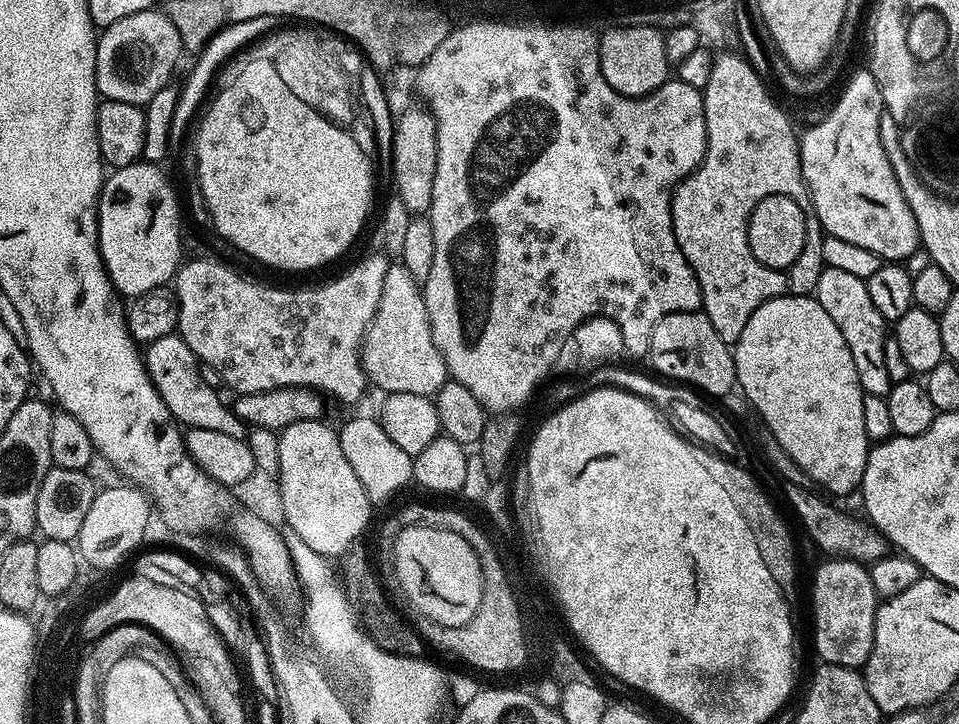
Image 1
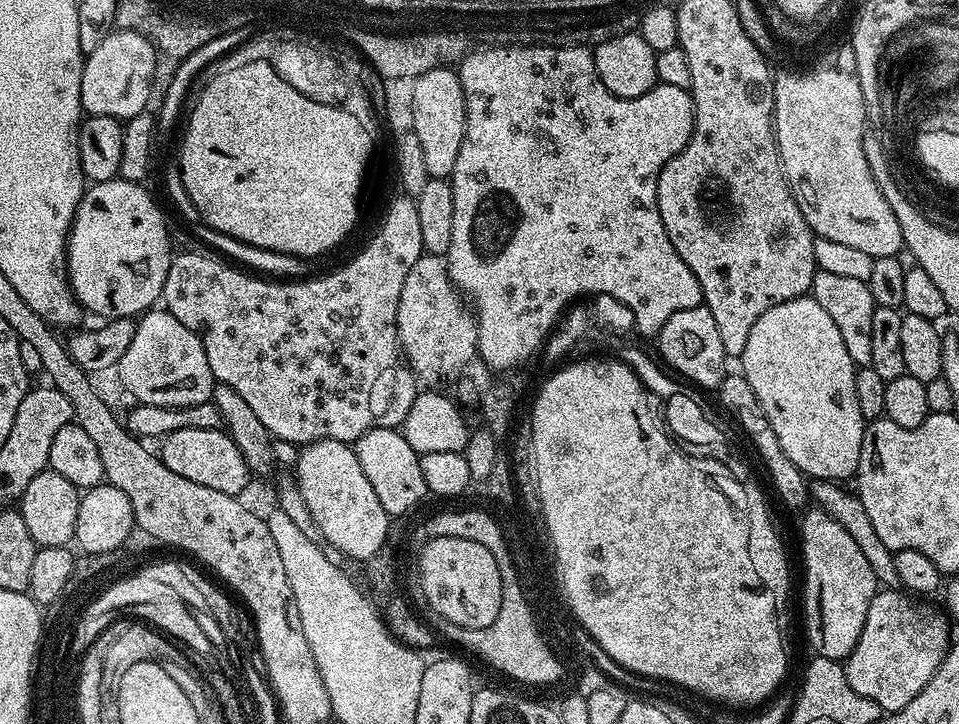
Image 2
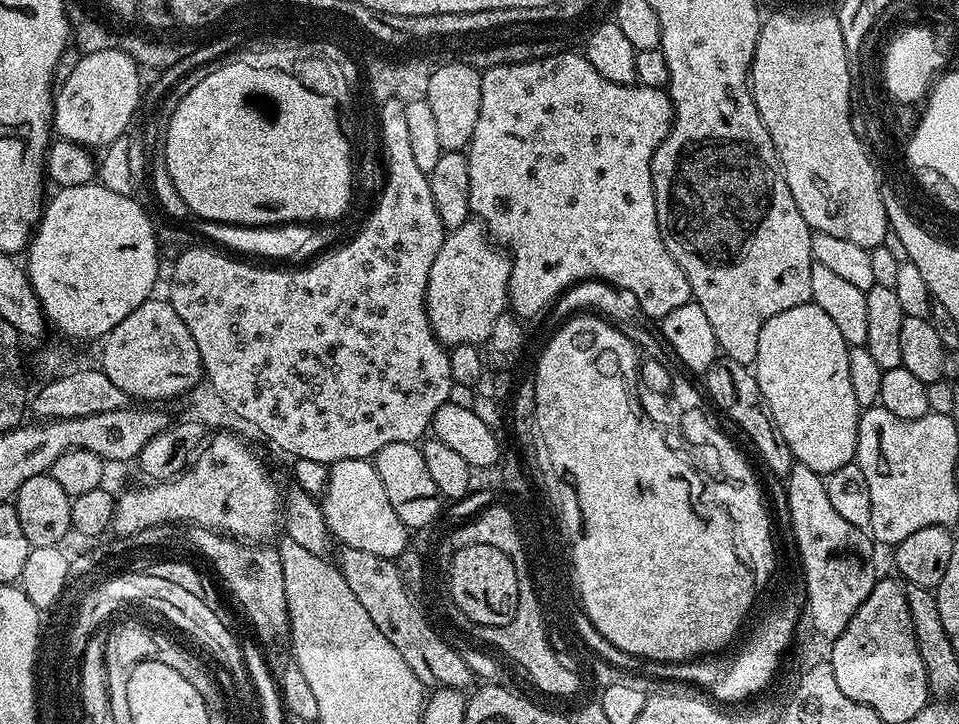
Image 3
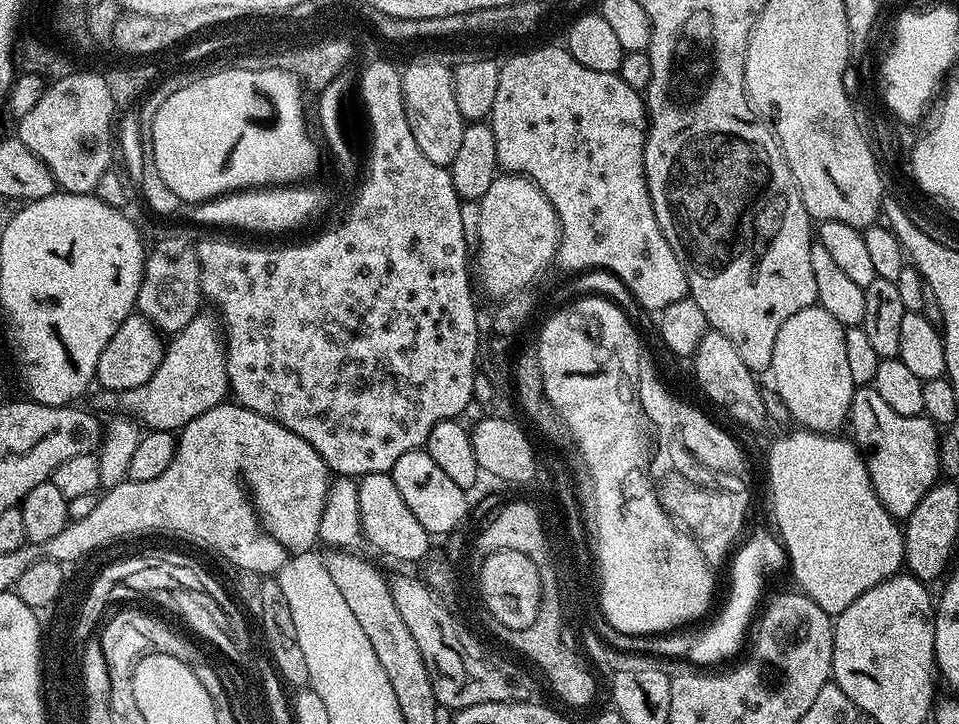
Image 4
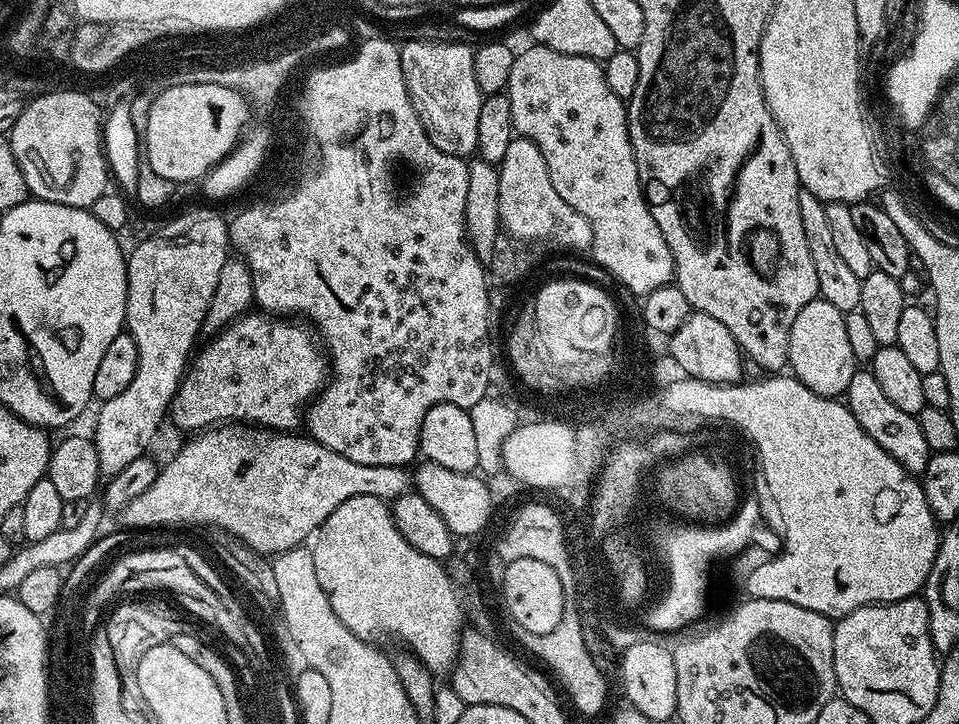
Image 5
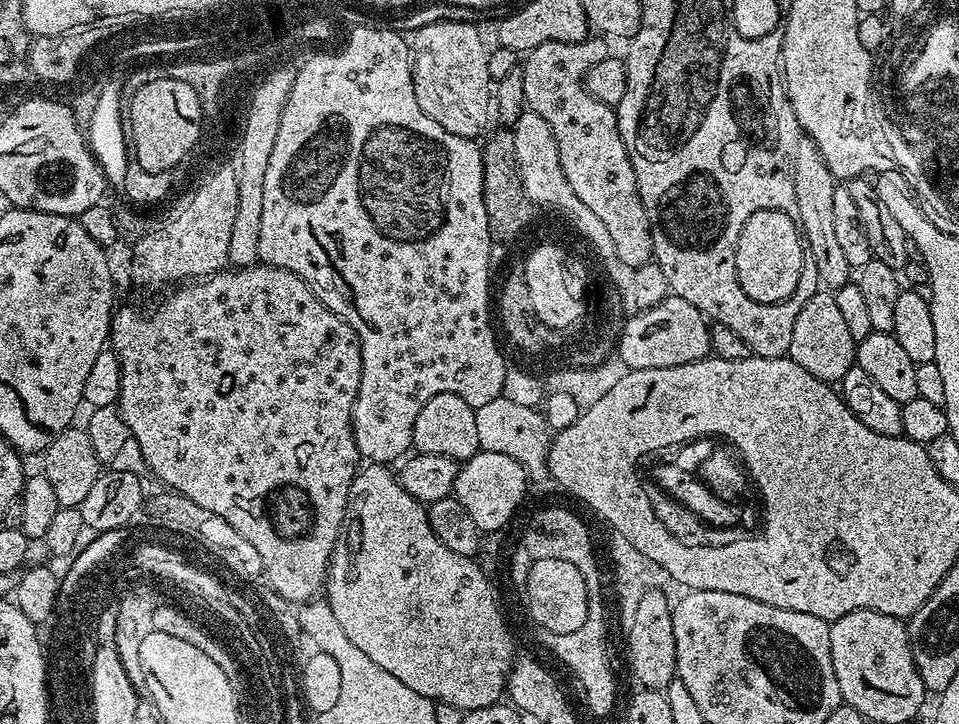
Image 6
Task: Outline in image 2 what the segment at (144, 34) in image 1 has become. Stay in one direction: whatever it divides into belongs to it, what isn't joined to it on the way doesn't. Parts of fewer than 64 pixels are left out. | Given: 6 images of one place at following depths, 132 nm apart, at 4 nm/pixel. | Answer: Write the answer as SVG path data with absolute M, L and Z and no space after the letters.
M112 30L93 52L87 53L82 70L81 109L88 116L109 116L121 122L145 111L152 77L157 74L158 51L142 33Z

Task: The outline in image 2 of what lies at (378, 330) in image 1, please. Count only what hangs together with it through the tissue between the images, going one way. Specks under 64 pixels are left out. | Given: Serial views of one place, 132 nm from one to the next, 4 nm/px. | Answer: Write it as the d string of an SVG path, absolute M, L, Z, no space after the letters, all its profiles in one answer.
M425 254L410 266L398 302L396 329L400 351L421 385L436 386L440 379L455 381L477 355L476 317L464 309L463 303L448 279L448 265L441 257Z

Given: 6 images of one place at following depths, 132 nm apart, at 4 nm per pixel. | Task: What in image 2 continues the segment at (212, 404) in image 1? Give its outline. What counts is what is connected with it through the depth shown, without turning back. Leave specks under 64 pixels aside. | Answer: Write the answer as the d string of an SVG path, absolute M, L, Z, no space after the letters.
M163 306L153 307L139 317L134 342L126 346L118 365L120 384L133 396L136 404L163 408L185 408L209 403L212 388L217 384L200 335L178 322Z

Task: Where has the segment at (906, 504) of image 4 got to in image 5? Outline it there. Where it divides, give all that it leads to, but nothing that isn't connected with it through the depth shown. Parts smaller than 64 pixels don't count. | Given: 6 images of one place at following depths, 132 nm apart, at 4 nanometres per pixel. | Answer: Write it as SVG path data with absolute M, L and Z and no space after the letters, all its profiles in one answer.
M857 370L854 378L850 378L846 403L854 418L858 418L858 426L862 426L862 430L866 430L866 434L870 434L870 438L890 454L890 458L897 460L910 474L923 474L930 453L922 435L922 426L918 426L915 416L906 414L906 410L898 410L898 406L882 394L882 386L878 386L871 371Z

